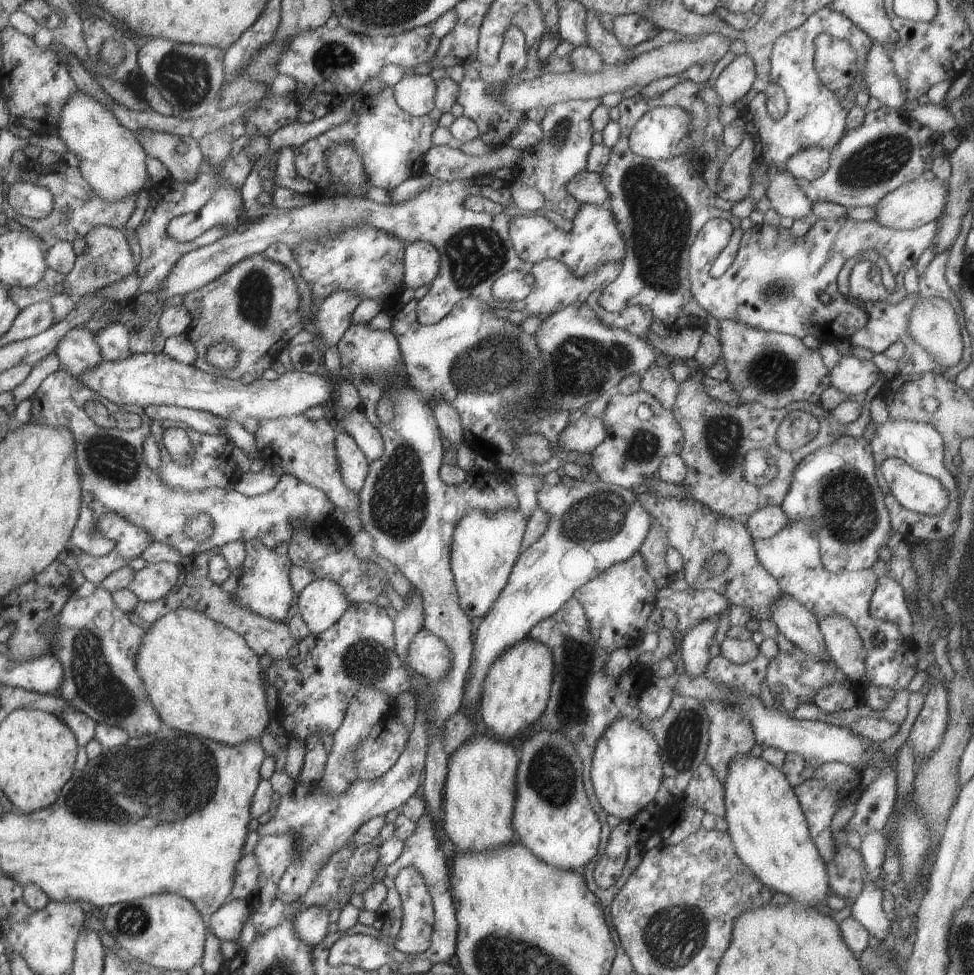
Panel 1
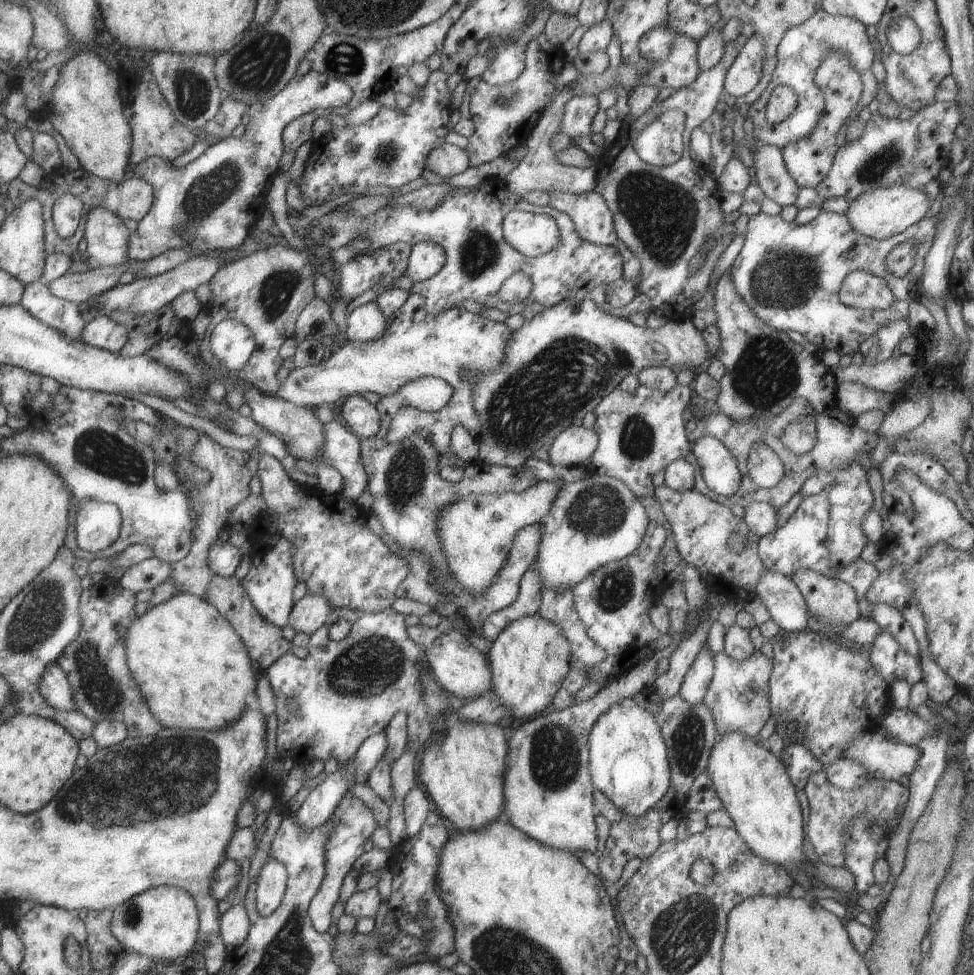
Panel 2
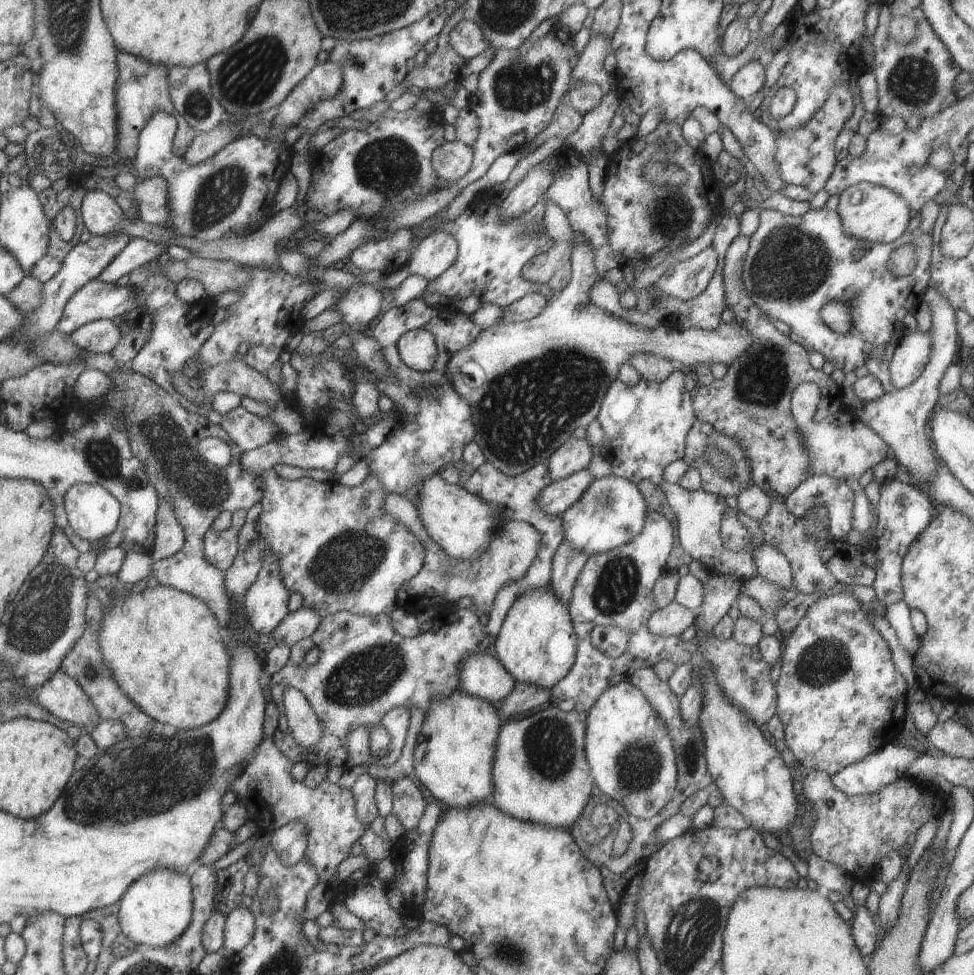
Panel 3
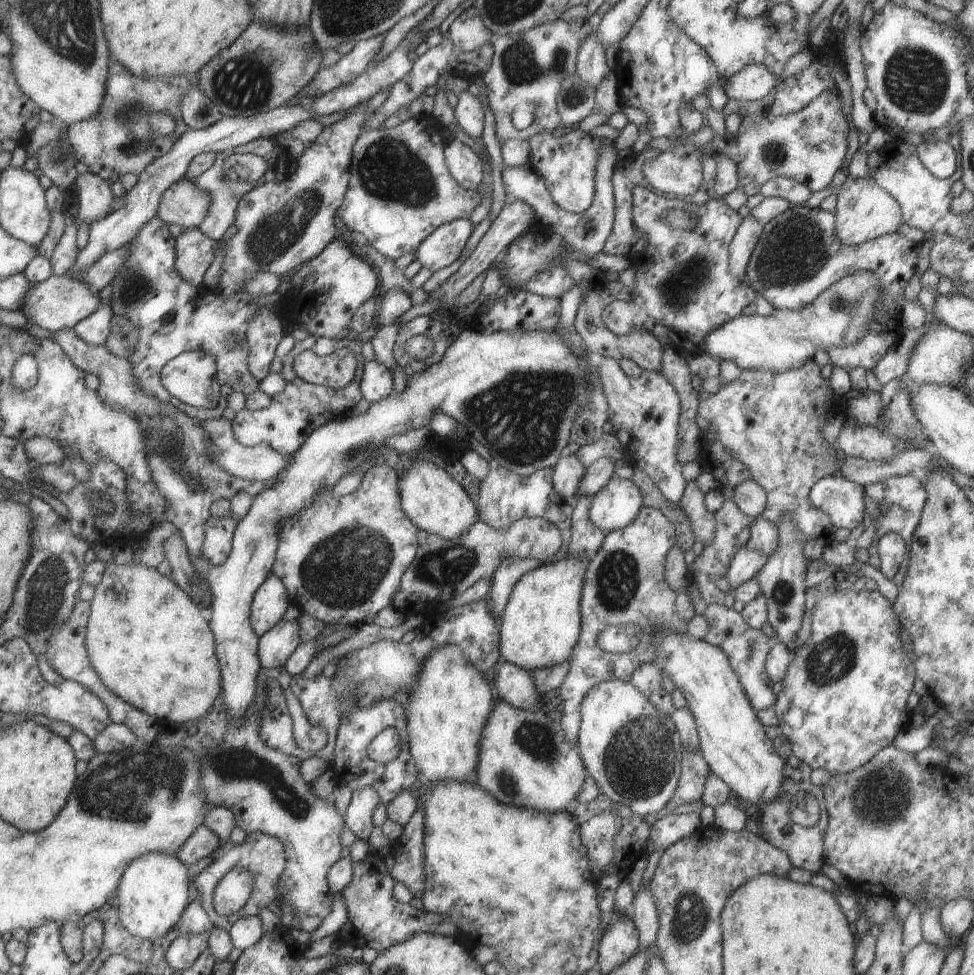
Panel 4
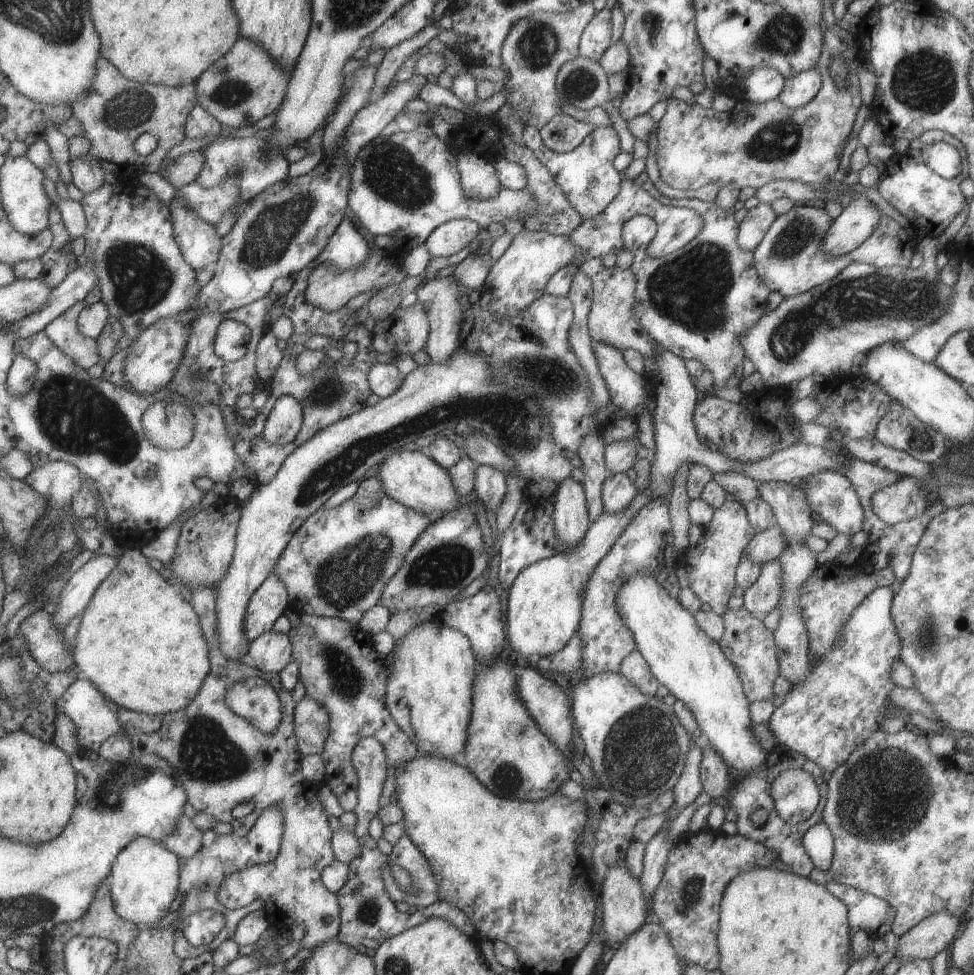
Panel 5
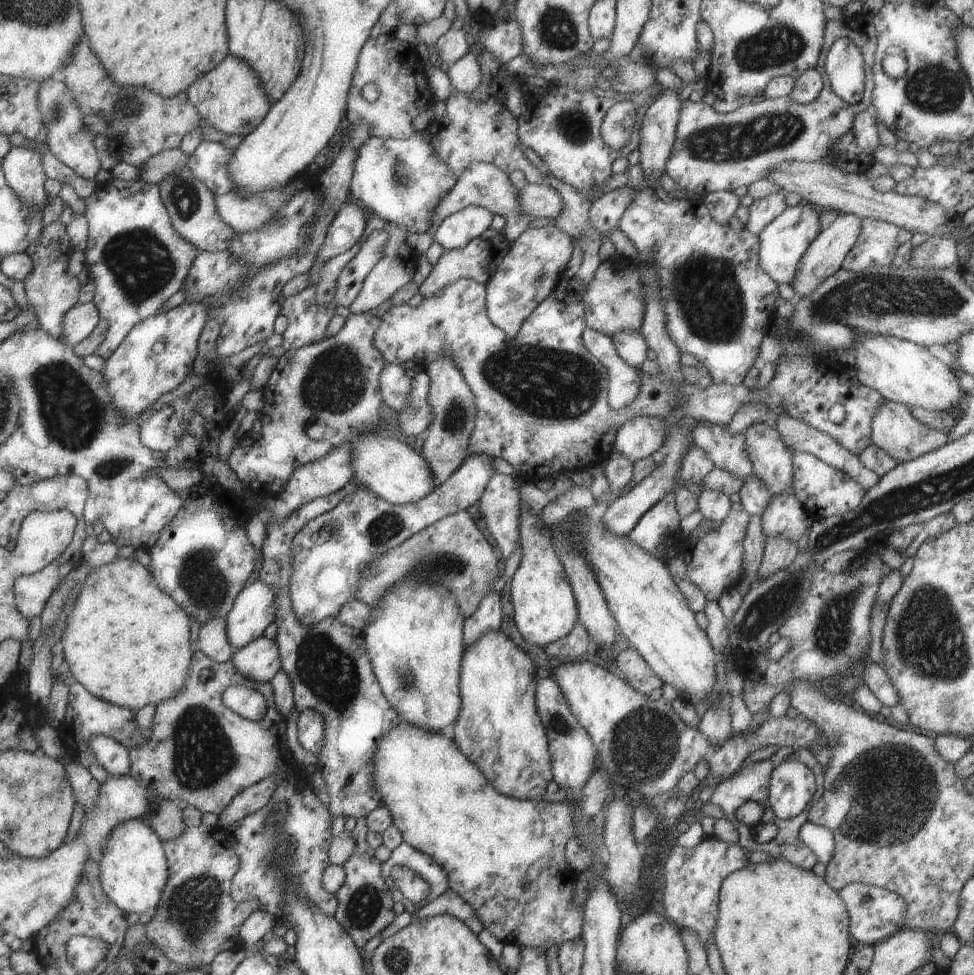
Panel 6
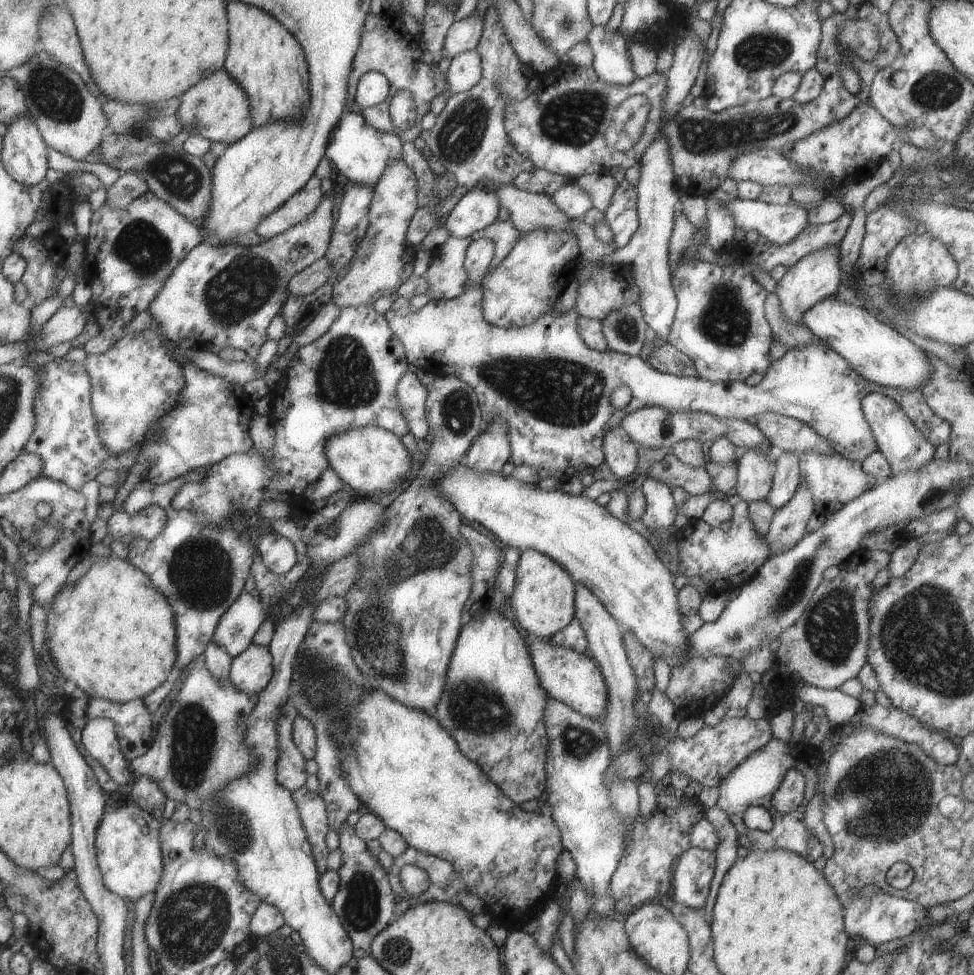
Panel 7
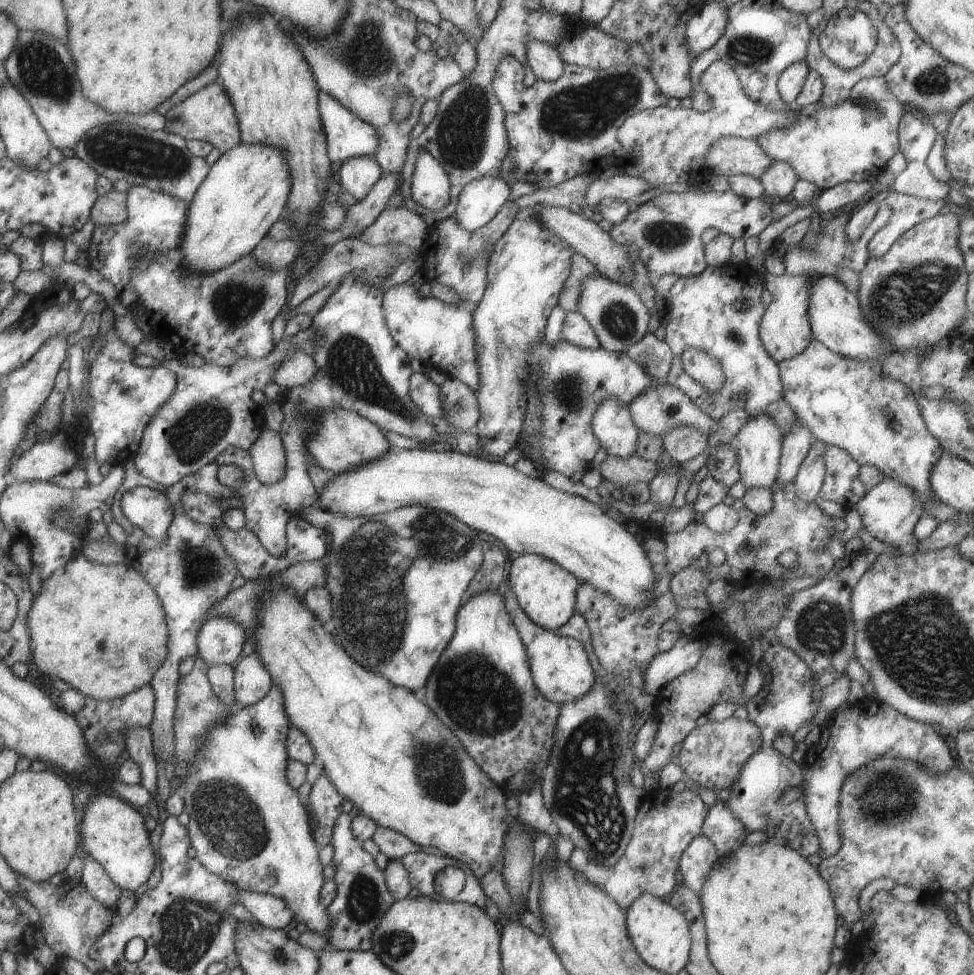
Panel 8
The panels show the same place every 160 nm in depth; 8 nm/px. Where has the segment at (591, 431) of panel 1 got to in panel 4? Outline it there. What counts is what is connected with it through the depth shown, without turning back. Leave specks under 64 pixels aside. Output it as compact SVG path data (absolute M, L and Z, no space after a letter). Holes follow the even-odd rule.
M576 452L573 454L562 454L557 460L557 464L552 467L552 486L568 507L571 506L573 496L577 494L579 480L583 476L584 467L581 460L577 458Z

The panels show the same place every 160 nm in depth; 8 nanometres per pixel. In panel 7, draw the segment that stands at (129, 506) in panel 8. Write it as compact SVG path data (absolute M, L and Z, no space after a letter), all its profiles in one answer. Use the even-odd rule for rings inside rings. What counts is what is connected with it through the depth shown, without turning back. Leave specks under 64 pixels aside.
M158 504L144 506L134 515L120 509L106 519L108 540L119 539L127 544L133 537L141 537L144 541L152 541L161 534L165 523L165 511Z

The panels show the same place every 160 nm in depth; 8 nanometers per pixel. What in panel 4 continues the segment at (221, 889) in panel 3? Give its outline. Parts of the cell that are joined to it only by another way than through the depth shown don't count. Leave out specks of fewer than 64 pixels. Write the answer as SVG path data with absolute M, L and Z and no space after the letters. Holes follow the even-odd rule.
M253 832L247 834L247 838L243 842L239 842L239 844L233 844L231 841L219 841L219 846L210 855L208 857L211 858L211 862L196 875L193 884L197 892L199 892L201 907L207 912L207 917L211 920L212 927L223 928L225 932L228 932L235 920L238 920L241 916L259 914L261 908L268 908L269 902L276 898L275 894L277 892L275 892L275 884L278 882L279 876L281 876L281 872L285 870L287 864L287 860L285 859L285 846L274 835L269 836L267 834L261 834L261 832ZM235 867L245 868L253 874L253 888L251 888L247 902L243 904L240 910L228 916L219 915L211 908L213 906L213 892L217 882L225 874L228 874L231 868Z

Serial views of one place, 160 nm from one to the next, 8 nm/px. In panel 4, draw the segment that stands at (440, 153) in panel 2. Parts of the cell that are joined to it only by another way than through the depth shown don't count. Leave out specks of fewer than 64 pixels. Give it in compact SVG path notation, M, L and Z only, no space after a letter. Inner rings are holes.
M452 139L443 148L443 160L449 176L463 189L473 189L481 184L483 164L475 150L463 141Z

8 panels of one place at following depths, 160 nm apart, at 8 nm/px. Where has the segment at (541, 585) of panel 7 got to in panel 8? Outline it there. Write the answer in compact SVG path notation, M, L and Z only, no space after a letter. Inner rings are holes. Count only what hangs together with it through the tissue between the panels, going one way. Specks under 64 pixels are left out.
M521 554L509 566L509 588L518 606L533 624L543 630L554 632L575 614L578 584L573 574L540 555Z

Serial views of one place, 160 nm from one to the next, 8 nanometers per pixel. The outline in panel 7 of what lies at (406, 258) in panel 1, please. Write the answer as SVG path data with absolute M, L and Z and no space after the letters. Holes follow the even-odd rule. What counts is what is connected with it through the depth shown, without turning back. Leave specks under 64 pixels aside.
M473 188L455 203L444 222L444 228L454 237L469 236L495 221L499 208L495 193L485 188Z

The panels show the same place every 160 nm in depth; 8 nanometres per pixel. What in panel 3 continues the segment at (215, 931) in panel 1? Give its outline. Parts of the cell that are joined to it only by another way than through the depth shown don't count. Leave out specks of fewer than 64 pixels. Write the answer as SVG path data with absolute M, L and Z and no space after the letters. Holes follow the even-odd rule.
M237 906L225 916L223 945L220 951L224 958L238 954L249 943L254 930L254 918L248 908Z

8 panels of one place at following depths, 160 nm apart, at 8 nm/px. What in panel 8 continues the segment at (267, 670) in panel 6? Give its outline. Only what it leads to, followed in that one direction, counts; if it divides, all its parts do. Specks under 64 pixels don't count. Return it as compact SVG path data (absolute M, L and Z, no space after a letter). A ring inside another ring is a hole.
M259 654L241 657L233 664L233 692L240 707L250 706L261 700L272 686L271 676L261 664Z

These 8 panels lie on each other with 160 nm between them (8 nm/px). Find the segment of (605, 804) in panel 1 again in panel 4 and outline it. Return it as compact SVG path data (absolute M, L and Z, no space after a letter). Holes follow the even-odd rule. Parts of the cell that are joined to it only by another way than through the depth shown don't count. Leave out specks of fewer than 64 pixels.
M617 679L603 680L589 688L589 692L585 692L585 700L581 700L579 711L581 718L577 749L583 766L601 794L612 803L629 808L640 818L661 810L672 798L680 776L682 745L670 717L657 711L630 682Z

